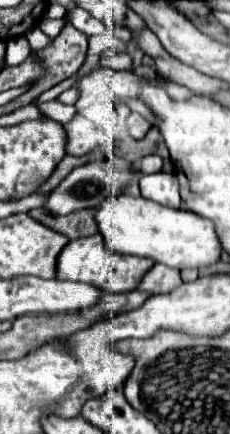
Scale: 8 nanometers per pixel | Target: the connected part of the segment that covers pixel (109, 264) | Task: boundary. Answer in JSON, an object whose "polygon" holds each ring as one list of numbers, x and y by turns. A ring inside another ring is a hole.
{"polygon":[[97,227,97,233,95,233,95,235,89,235,89,237,81,237,81,239,75,239,75,241,69,241,69,243,65,245,65,249,61,251,61,255,59,255,59,261,57,261,57,277,59,277,59,279,63,279,63,281,81,281,81,283,93,283,95,287,101,287,101,289,103,289,103,291,107,291,107,293,123,293,123,291,133,291,133,289,137,289,137,287,139,287,139,281,141,281,141,277,143,277,143,275,145,275,145,273,147,273,147,271,149,271,149,269,151,269,153,265,155,265,155,261,153,261,153,259,149,259,149,257,135,257,135,255,119,255,119,253,115,253,115,251,105,251,105,245,103,245,103,238,99,233]]}

